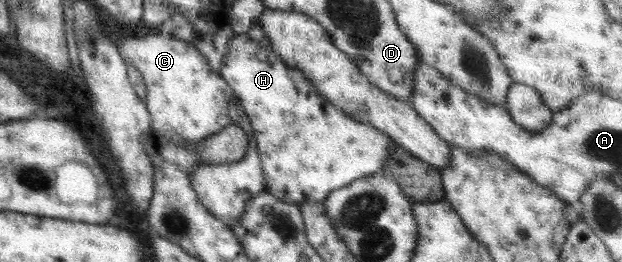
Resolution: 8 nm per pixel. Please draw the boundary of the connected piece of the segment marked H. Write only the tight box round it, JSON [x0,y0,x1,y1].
[227,34,395,205]

